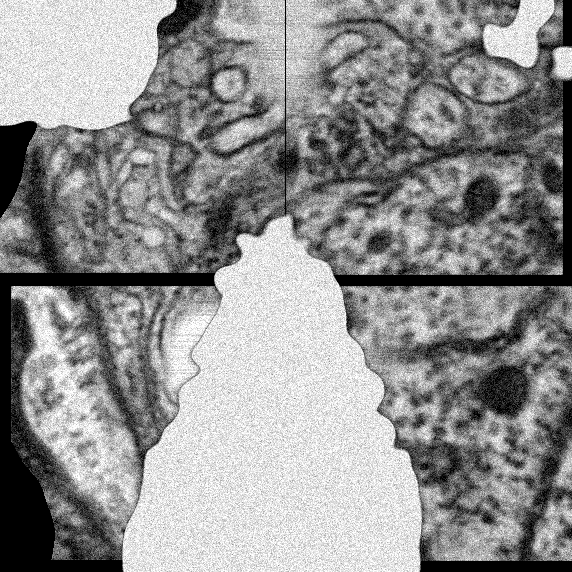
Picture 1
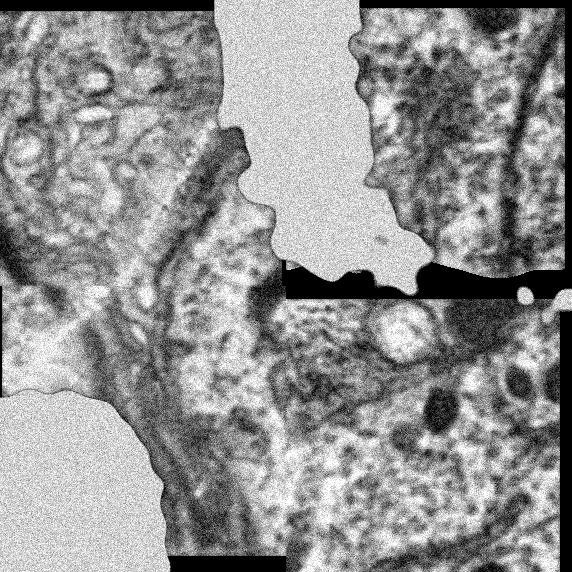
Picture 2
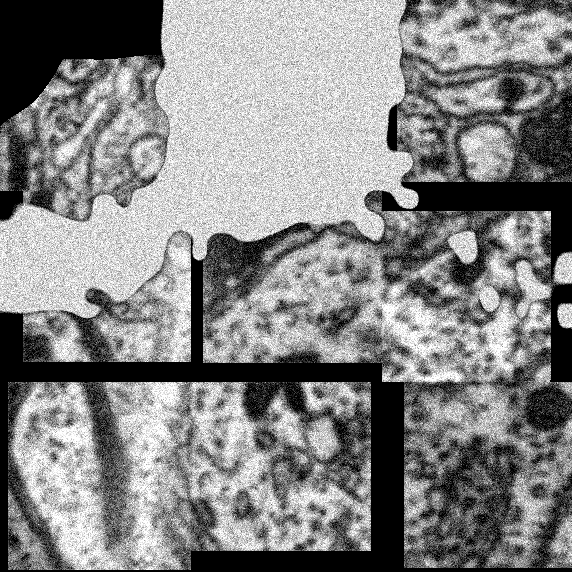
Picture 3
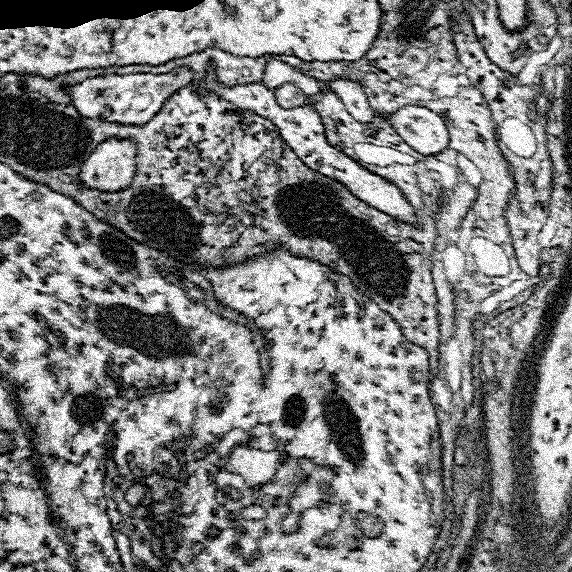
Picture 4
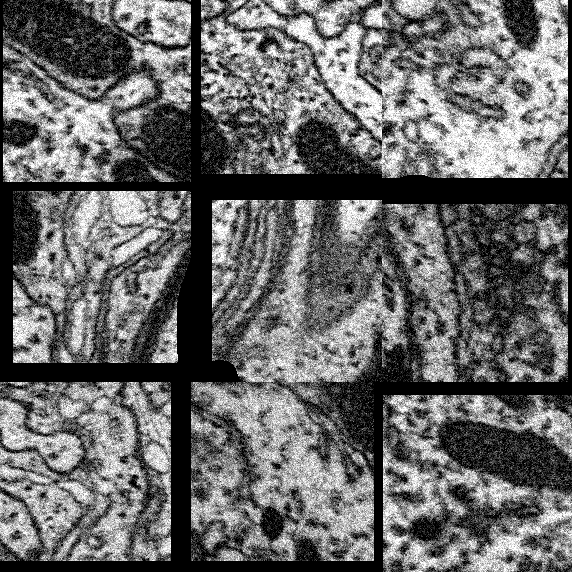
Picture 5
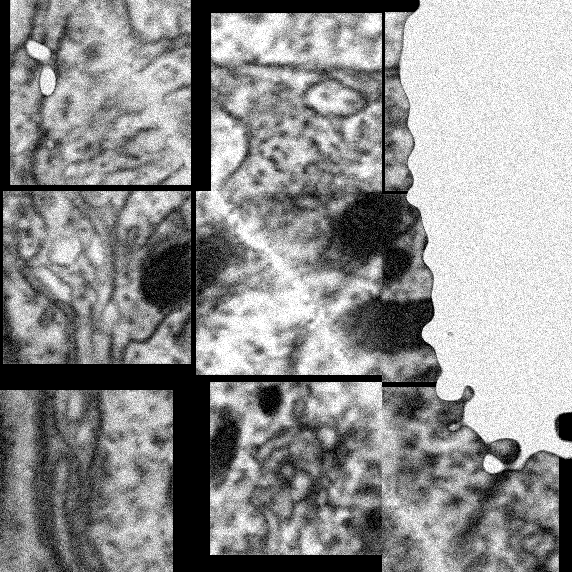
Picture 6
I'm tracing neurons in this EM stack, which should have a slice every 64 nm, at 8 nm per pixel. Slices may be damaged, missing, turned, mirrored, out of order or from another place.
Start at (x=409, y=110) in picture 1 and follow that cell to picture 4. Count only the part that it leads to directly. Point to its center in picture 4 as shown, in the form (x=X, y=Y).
(x=110, y=166)

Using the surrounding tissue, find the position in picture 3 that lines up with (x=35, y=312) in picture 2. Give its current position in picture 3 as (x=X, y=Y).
(x=77, y=411)

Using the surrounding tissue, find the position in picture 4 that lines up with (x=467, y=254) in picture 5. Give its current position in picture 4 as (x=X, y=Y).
(x=123, y=513)

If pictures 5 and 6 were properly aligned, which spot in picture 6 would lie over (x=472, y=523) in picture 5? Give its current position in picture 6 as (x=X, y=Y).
(x=413, y=404)

